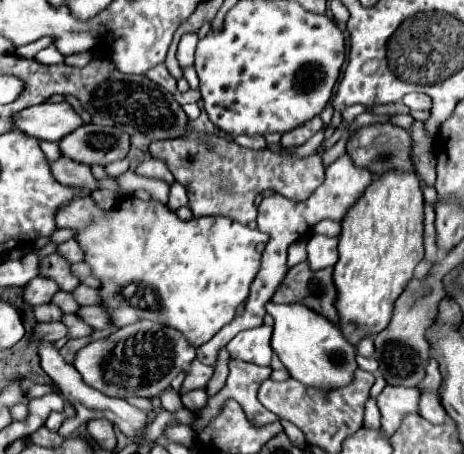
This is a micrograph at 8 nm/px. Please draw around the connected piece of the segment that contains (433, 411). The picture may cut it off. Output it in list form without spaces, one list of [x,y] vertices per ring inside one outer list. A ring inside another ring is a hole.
[[[422,392],[420,402],[418,402],[418,414],[432,424],[444,424],[448,414],[442,408],[440,392]]]

